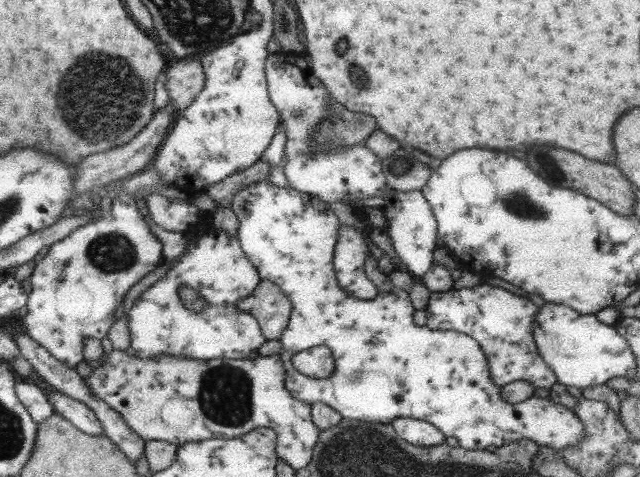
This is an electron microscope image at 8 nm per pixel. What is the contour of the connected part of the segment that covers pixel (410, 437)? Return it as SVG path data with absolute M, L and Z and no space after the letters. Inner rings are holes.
M397 418L391 424L408 444L429 447L445 442L444 433L425 420Z

